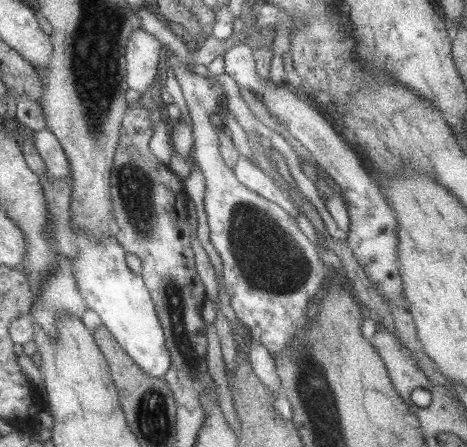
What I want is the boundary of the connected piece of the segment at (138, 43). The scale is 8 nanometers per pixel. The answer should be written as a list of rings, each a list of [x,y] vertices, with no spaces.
[[[137,28],[131,32],[126,46],[128,87],[143,94],[159,73],[159,53],[163,45],[155,35]]]

